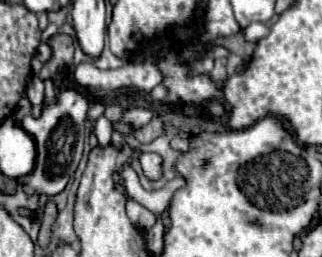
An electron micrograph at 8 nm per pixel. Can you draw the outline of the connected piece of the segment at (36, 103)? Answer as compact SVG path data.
M32 78L32 82L28 84L28 90L26 90L26 96L32 102L32 116L38 118L42 112L42 102L44 102L44 84L40 80Z

